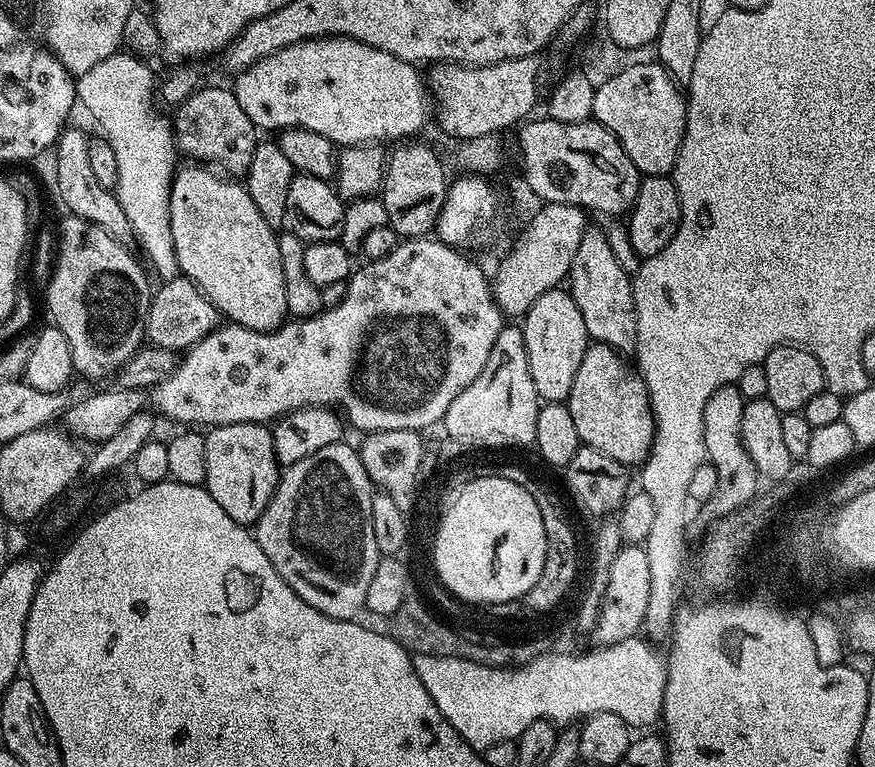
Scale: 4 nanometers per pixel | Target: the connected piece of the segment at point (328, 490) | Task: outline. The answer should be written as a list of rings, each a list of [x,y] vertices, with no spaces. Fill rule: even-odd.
[[[347,442],[324,446],[309,457],[285,467],[279,477],[276,492],[266,510],[254,525],[258,546],[270,558],[274,570],[314,610],[332,620],[352,620],[362,612],[366,602],[366,590],[370,590],[370,578],[378,570],[382,554],[378,542],[374,542],[372,498],[374,485],[363,468],[359,451]]]

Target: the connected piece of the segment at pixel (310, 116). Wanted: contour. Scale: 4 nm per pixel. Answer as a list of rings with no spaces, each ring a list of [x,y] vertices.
[[[317,36],[314,40],[303,40],[297,44],[286,46],[282,50],[278,50],[274,54],[270,54],[258,62],[254,62],[250,67],[243,69],[237,75],[240,77],[237,78],[236,84],[234,83],[234,91],[238,98],[238,106],[242,106],[242,110],[246,110],[246,118],[250,118],[250,122],[255,124],[257,129],[276,128],[275,130],[283,130],[286,128],[305,128],[306,130],[314,130],[314,134],[322,134],[327,140],[331,140],[337,146],[368,146],[373,142],[380,142],[376,140],[388,139],[396,140],[392,142],[400,142],[405,138],[415,137],[412,135],[415,132],[422,131],[427,126],[428,120],[430,124],[434,116],[434,104],[430,99],[430,89],[425,77],[420,71],[421,69],[417,65],[409,64],[407,60],[398,58],[386,50],[378,50],[361,40],[355,40],[349,36]]]

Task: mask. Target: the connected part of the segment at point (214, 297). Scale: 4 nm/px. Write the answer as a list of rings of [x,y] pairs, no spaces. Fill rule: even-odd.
[[[188,162],[185,165],[185,168],[180,166],[175,169],[168,199],[170,202],[170,234],[174,236],[174,254],[178,258],[181,273],[204,293],[205,298],[216,307],[217,313],[224,315],[225,312],[231,323],[240,324],[243,328],[253,328],[259,332],[271,332],[279,328],[281,324],[285,323],[288,308],[286,290],[283,289],[282,258],[279,256],[279,242],[273,225],[268,224],[266,218],[262,218],[258,206],[254,206],[254,198],[250,198],[248,189],[243,183],[235,184],[232,181],[235,179],[225,178],[219,171],[208,166],[201,166],[196,162]]]

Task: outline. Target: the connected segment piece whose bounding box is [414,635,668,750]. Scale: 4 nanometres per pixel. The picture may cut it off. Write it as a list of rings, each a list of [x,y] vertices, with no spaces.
[[[639,635],[626,638],[617,644],[597,647],[597,652],[585,656],[567,656],[563,650],[553,651],[550,655],[537,658],[533,666],[510,668],[487,668],[469,660],[459,660],[453,656],[416,656],[414,663],[422,686],[434,698],[434,706],[458,730],[458,734],[469,746],[483,750],[498,742],[516,740],[530,726],[539,720],[551,720],[560,726],[583,721],[596,712],[618,714],[629,729],[648,730],[652,723],[661,719],[664,710],[664,691],[668,677],[665,657],[652,648],[647,639]]]

